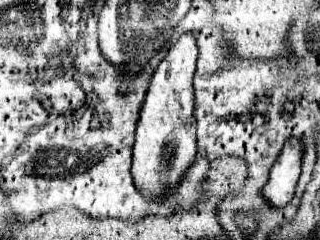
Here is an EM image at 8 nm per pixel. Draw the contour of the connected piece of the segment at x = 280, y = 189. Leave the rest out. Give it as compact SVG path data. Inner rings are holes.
M288 140L286 148L282 150L282 156L270 170L270 180L264 188L264 196L274 206L286 206L296 190L296 182L300 176L300 164L302 164L302 144L298 140Z

